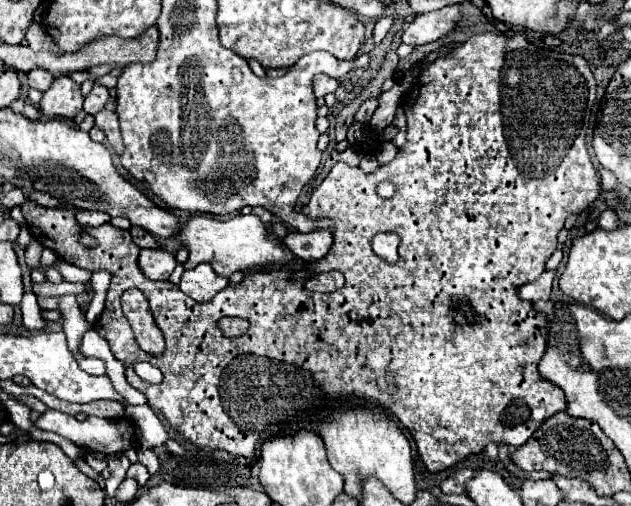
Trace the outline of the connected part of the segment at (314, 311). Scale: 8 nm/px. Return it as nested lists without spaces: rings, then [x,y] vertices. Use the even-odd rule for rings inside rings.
[[[478,34],[472,36],[470,40],[466,40],[464,44],[452,48],[452,52],[448,52],[446,56],[436,58],[422,74],[420,78],[414,82],[408,100],[404,102],[404,112],[406,112],[407,128],[406,128],[406,144],[398,150],[396,158],[386,164],[380,166],[376,172],[366,174],[360,168],[350,168],[344,162],[338,162],[330,174],[324,178],[324,182],[312,192],[310,202],[302,208],[302,214],[318,220],[318,218],[328,218],[332,220],[330,232],[332,232],[332,248],[328,250],[328,254],[316,262],[304,262],[298,264],[296,268],[272,268],[272,270],[258,270],[258,272],[250,272],[244,276],[244,280],[240,284],[228,284],[224,290],[220,290],[208,304],[200,304],[194,302],[190,296],[186,296],[184,292],[180,292],[178,284],[172,282],[152,282],[148,278],[142,276],[138,264],[136,264],[136,256],[138,256],[138,246],[132,242],[132,236],[128,230],[120,230],[116,226],[102,224],[96,228],[82,228],[78,224],[78,220],[74,218],[76,208],[68,202],[56,206],[56,208],[46,208],[40,206],[36,202],[26,202],[22,204],[22,214],[24,220],[32,232],[32,236],[46,248],[56,250],[56,254],[64,260],[70,262],[78,268],[90,270],[90,272],[98,272],[98,270],[108,270],[112,274],[110,280],[110,290],[106,296],[106,306],[102,312],[102,318],[98,318],[94,322],[94,330],[108,340],[110,350],[114,354],[114,358],[118,358],[124,366],[126,366],[126,378],[128,384],[134,386],[136,390],[140,390],[146,398],[148,404],[152,408],[158,408],[166,420],[170,422],[172,428],[176,428],[186,440],[190,440],[196,446],[206,446],[206,448],[220,448],[230,452],[232,456],[244,456],[244,458],[254,458],[256,454],[256,444],[264,442],[268,438],[276,438],[282,434],[290,434],[290,432],[298,432],[298,430],[318,430],[320,422],[332,412],[332,410],[342,410],[342,408],[352,408],[358,404],[366,402],[376,402],[376,406],[382,406],[386,412],[390,412],[392,416],[396,416],[412,434],[412,438],[416,440],[418,446],[418,454],[422,458],[422,462],[426,464],[426,468],[430,472],[440,472],[446,470],[450,466],[454,466],[456,462],[464,460],[470,454],[478,454],[482,452],[490,442],[494,444],[510,444],[510,446],[522,446],[534,432],[536,428],[550,416],[554,416],[560,410],[566,410],[566,396],[564,392],[560,392],[560,388],[548,380],[542,380],[540,372],[538,372],[538,362],[542,360],[546,346],[548,346],[548,320],[546,318],[536,318],[536,310],[532,306],[532,302],[524,302],[518,296],[518,288],[526,282],[536,280],[544,268],[546,268],[546,260],[552,256],[552,252],[556,250],[556,234],[562,230],[564,220],[568,214],[580,214],[582,210],[586,210],[600,194],[600,186],[598,186],[598,176],[596,170],[590,162],[588,156],[588,148],[586,148],[586,130],[588,130],[588,118],[590,118],[590,108],[596,100],[596,82],[592,78],[592,70],[586,64],[586,60],[582,56],[564,56],[558,52],[542,50],[534,44],[530,44],[524,36],[500,36],[500,34]],[[380,180],[390,180],[396,184],[396,194],[394,198],[382,200],[376,194],[376,186]],[[80,232],[88,232],[98,240],[96,248],[84,248],[78,242]],[[378,232],[396,232],[400,236],[400,258],[396,264],[388,264],[382,258],[378,258],[372,252],[372,236]],[[298,270],[310,270],[312,274],[296,280],[294,274]],[[328,270],[338,270],[344,274],[346,284],[344,290],[332,292],[332,294],[316,294],[316,292],[308,292],[304,290],[304,280],[320,274],[320,272],[328,272]],[[128,288],[138,288],[146,300],[150,302],[152,314],[156,316],[156,324],[162,330],[164,338],[166,338],[166,352],[162,356],[148,356],[144,354],[140,360],[136,360],[136,356],[124,356],[124,352],[136,352],[134,346],[130,348],[130,336],[132,336],[132,328],[124,328],[124,324],[120,322],[120,290],[128,290]],[[224,316],[240,316],[244,320],[250,322],[250,328],[246,334],[238,336],[238,338],[226,338],[220,328],[218,328],[218,318]],[[136,362],[150,362],[152,366],[160,368],[160,372],[164,374],[164,380],[160,384],[148,384],[144,380],[140,380],[140,376],[136,376],[134,372],[134,364]]]

